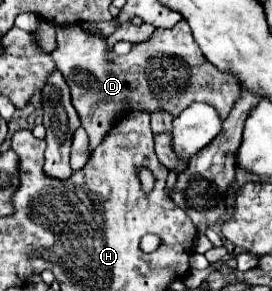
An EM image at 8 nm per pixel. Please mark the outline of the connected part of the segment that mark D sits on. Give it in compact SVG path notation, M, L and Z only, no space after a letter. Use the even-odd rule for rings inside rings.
M185 19L177 27L165 31L157 55L151 55L149 41L143 41L135 43L123 57L109 49L103 37L87 35L79 25L63 25L57 27L57 47L51 57L71 89L73 107L79 113L81 127L89 135L91 149L105 139L117 121L133 111L155 113L157 109L165 109L173 117L179 117L191 103L205 101L217 107L221 119L225 119L239 97L237 77L229 77L229 73L221 73L221 69L205 61ZM153 57L155 65L151 61Z

